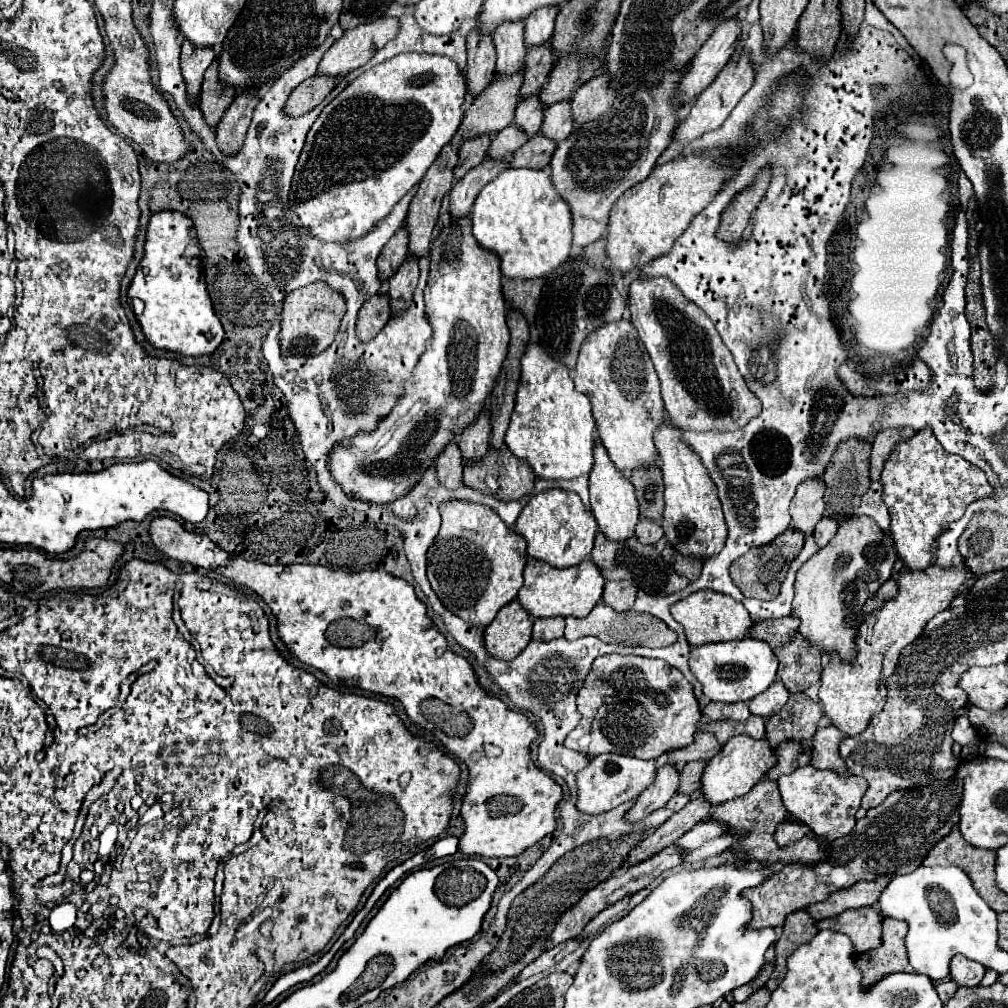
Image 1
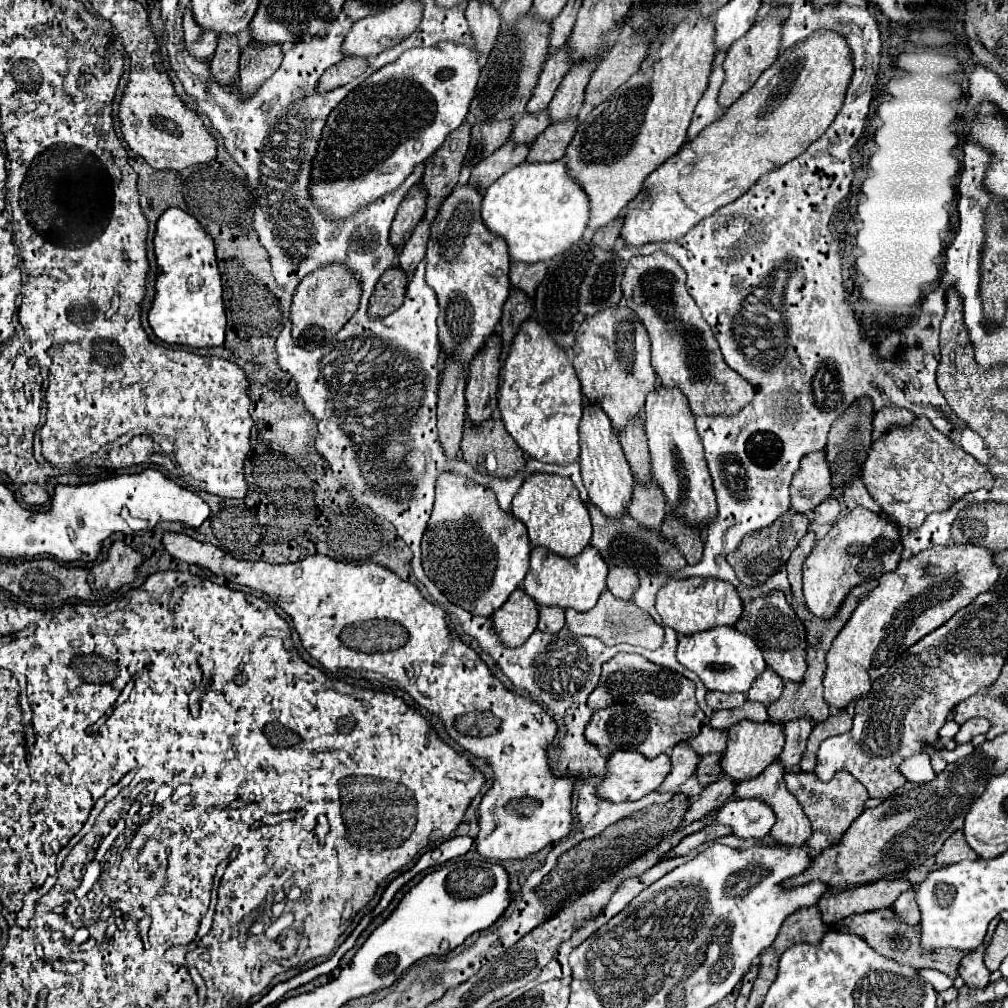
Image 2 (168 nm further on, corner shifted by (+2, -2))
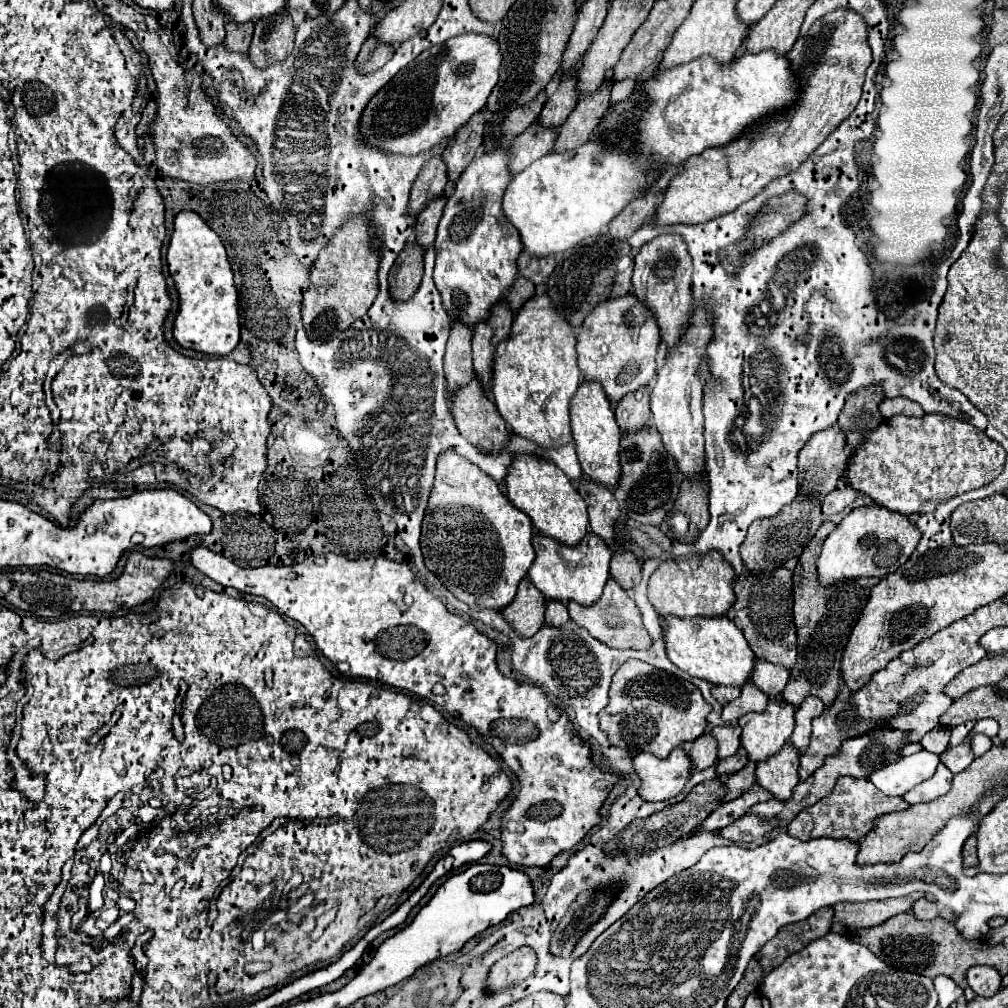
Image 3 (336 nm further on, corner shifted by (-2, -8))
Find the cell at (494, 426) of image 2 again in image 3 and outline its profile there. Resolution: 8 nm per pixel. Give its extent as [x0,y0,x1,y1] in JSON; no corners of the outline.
[450,375,508,453]

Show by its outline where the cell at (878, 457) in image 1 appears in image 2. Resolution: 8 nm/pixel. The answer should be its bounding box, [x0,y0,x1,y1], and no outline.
[872,407,914,441]

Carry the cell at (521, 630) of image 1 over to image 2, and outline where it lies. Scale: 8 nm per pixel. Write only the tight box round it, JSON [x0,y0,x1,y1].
[492,589,538,649]

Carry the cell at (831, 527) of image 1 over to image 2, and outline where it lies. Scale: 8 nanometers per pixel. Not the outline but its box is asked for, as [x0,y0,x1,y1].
[814,497,840,525]

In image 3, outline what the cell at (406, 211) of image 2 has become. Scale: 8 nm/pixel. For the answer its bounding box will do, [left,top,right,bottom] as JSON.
[410,157,448,215]

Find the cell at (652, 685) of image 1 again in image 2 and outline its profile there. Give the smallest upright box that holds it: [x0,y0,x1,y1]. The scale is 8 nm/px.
[584,653,704,759]

